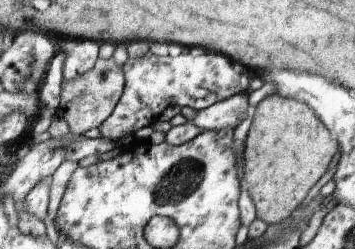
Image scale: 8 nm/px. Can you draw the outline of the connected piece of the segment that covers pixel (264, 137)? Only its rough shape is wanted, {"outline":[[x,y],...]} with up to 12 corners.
{"outline":[[266,96],[246,182],[268,225],[326,174],[336,138],[306,102]]}

